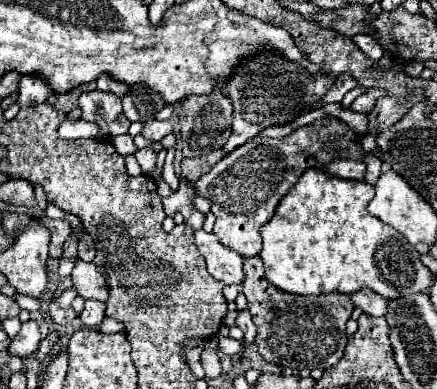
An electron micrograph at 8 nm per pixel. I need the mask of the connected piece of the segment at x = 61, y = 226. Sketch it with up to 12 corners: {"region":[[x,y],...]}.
{"region":[[48,220],[52,230],[52,258],[60,260],[70,236],[68,220]]}

